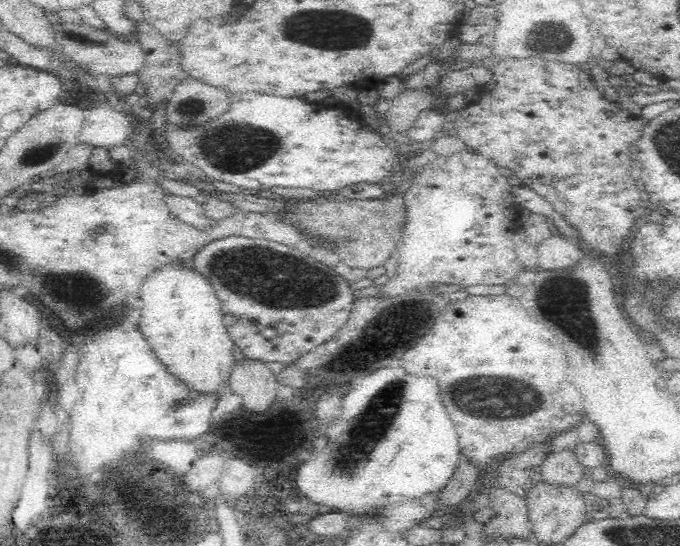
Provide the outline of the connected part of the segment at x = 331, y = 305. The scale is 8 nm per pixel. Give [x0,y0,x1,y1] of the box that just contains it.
[193,237,355,365]

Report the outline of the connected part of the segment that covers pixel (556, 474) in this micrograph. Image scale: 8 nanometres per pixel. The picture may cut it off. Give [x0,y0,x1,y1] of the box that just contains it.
[539,448,587,484]

